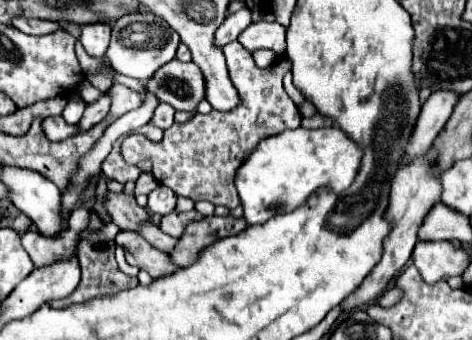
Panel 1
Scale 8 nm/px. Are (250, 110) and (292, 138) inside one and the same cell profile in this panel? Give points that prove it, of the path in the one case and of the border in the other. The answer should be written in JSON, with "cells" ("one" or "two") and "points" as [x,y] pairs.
{"cells":"two","points":[[239,198],[234,180],[237,169],[243,164],[247,155],[250,155],[263,139],[278,135],[287,129],[297,129],[297,127],[302,126]]}

